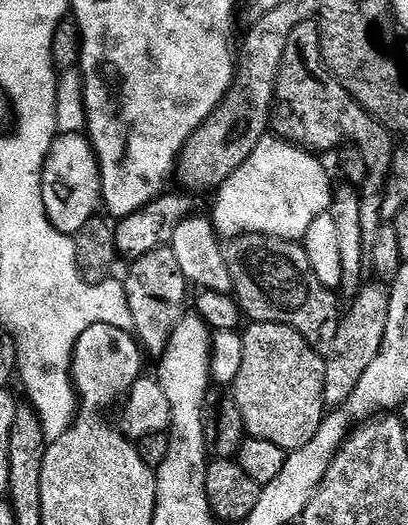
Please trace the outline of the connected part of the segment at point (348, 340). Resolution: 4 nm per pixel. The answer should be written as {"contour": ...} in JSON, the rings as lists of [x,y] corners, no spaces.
{"contour":[[[378,279],[370,280],[357,292],[353,302],[351,313],[342,321],[339,329],[337,327],[334,330],[329,343],[331,349],[325,357],[323,399],[324,404],[329,407],[341,407],[350,400],[357,383],[378,355],[384,341],[385,327],[388,325],[390,288]]]}

